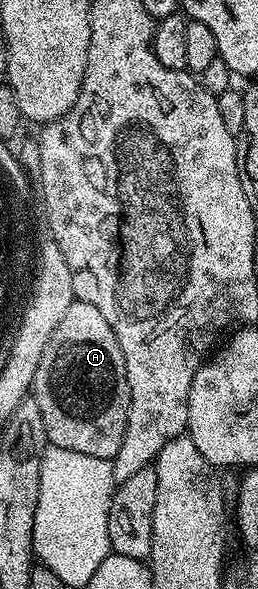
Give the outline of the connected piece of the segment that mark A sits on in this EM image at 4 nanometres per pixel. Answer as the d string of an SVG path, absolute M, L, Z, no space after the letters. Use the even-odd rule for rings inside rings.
M75 299L64 311L60 327L52 331L48 347L40 355L32 396L44 419L47 442L53 448L80 451L80 455L92 455L92 459L114 460L130 410L128 375L120 343L116 343L108 319L92 303Z

